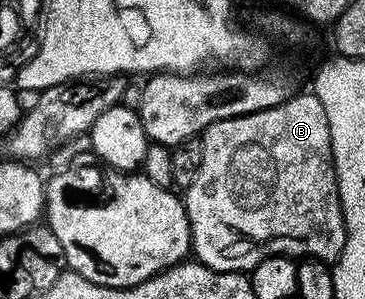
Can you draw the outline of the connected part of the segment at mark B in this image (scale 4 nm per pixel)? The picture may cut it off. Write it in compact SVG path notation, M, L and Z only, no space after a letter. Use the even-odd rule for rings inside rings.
M313 94L307 96L291 95L290 99L274 108L263 112L253 112L247 116L233 116L227 120L217 120L215 124L206 127L200 136L204 146L204 159L200 161L200 170L196 178L184 189L184 203L186 217L190 223L190 246L197 263L208 266L217 272L241 272L249 273L251 268L269 256L288 256L291 258L309 258L311 260L325 260L333 262L344 250L346 241L346 227L344 226L344 214L342 203L338 193L338 179L334 169L334 155L332 154L332 138L328 126L328 114L324 114L324 106L320 98Z

